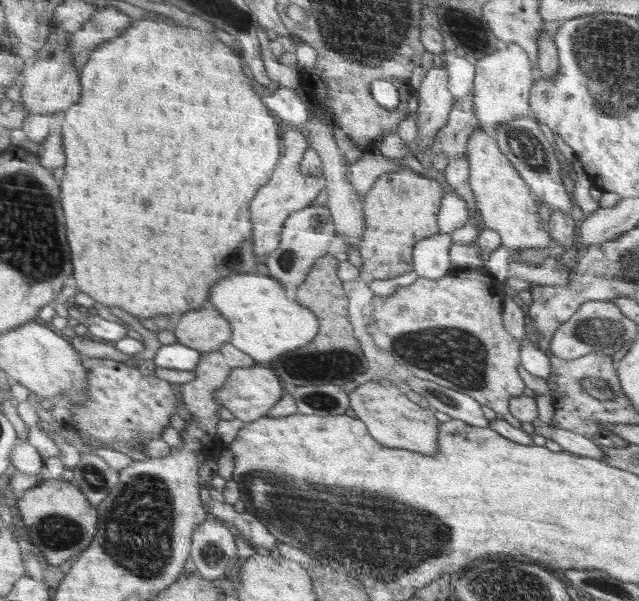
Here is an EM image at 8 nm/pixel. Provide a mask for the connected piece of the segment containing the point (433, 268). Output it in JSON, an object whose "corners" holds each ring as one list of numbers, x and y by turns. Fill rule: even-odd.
{"corners":[[439,233,423,238,413,247,413,269,419,277,438,279,452,271,449,257,451,235]]}

